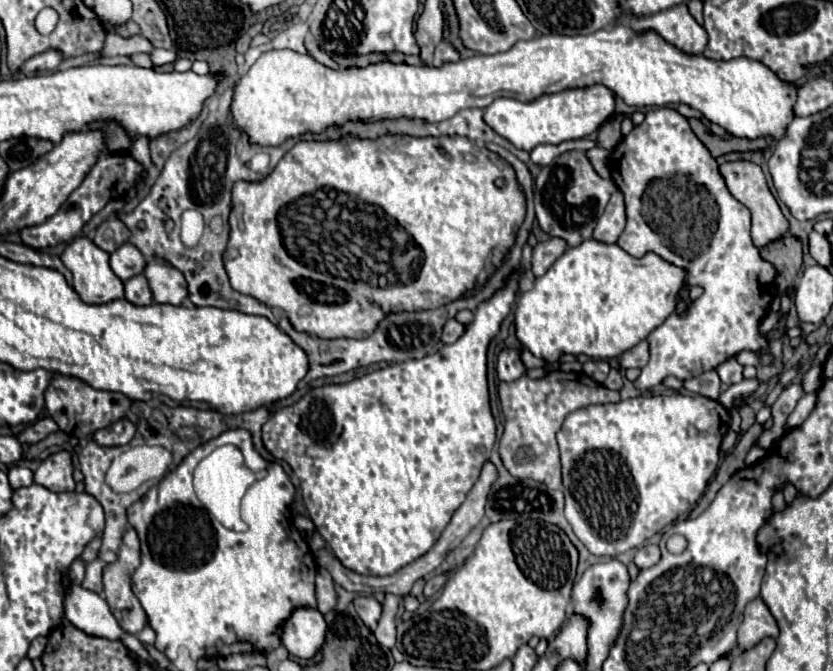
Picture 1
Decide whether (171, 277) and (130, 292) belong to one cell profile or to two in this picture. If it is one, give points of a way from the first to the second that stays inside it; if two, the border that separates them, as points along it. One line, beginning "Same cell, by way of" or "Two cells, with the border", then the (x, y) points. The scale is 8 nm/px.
Two cells, with the border (143, 273), (145, 275), (145, 278), (147, 278), (148, 280), (153, 295), (154, 303)

